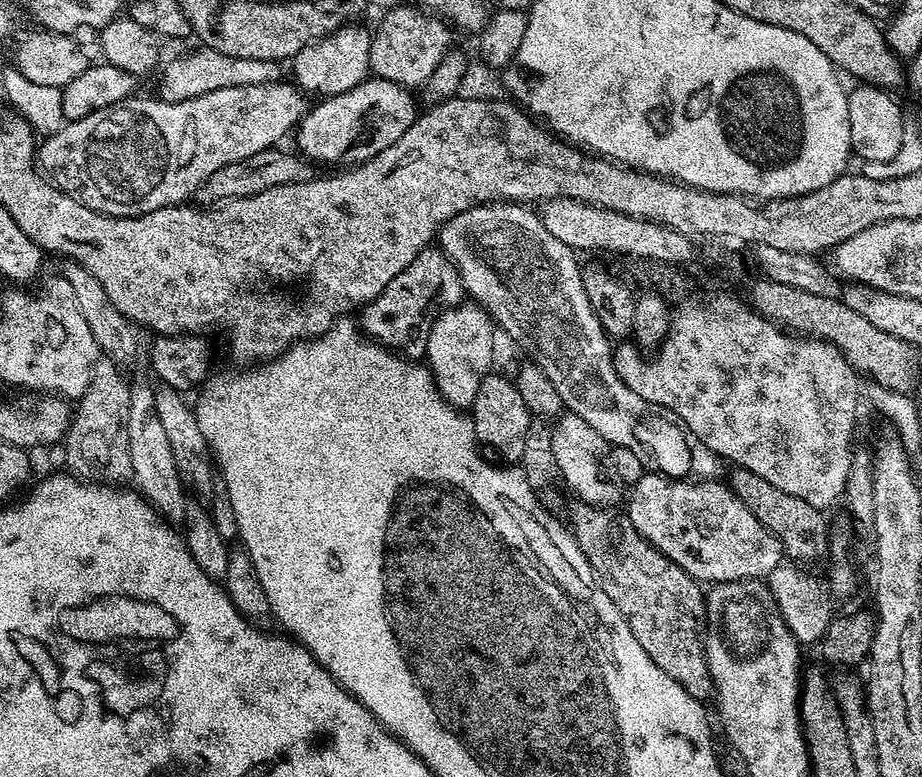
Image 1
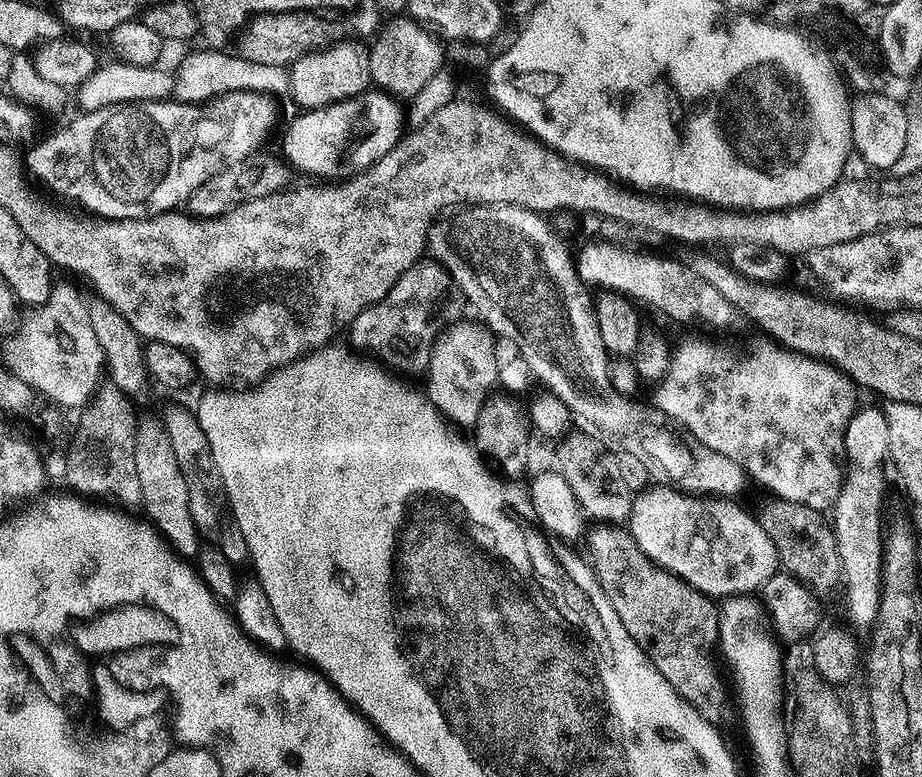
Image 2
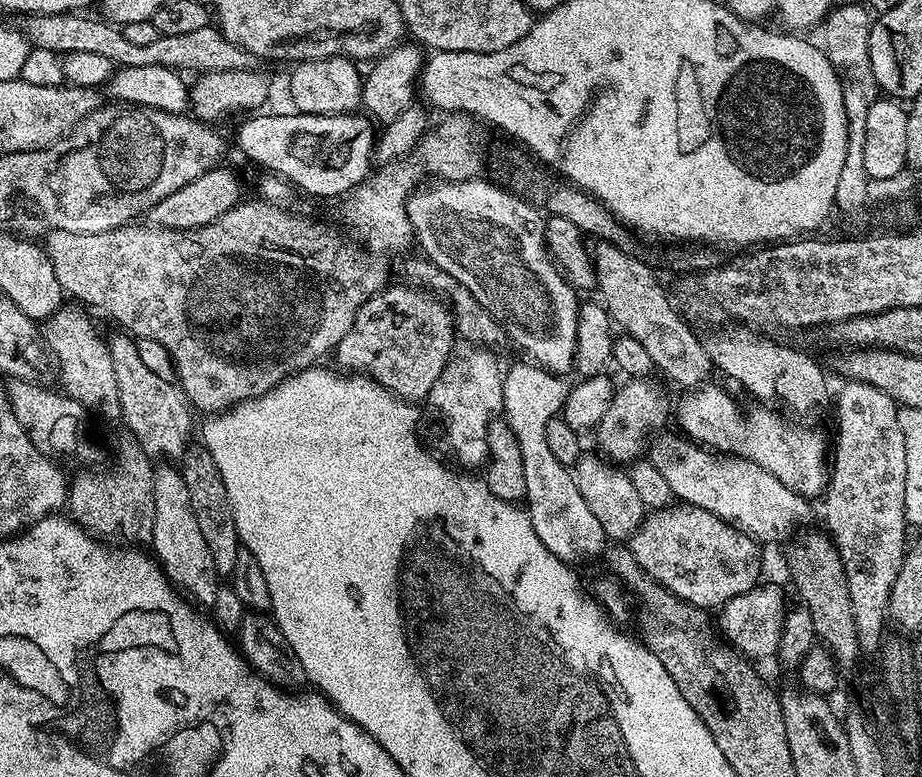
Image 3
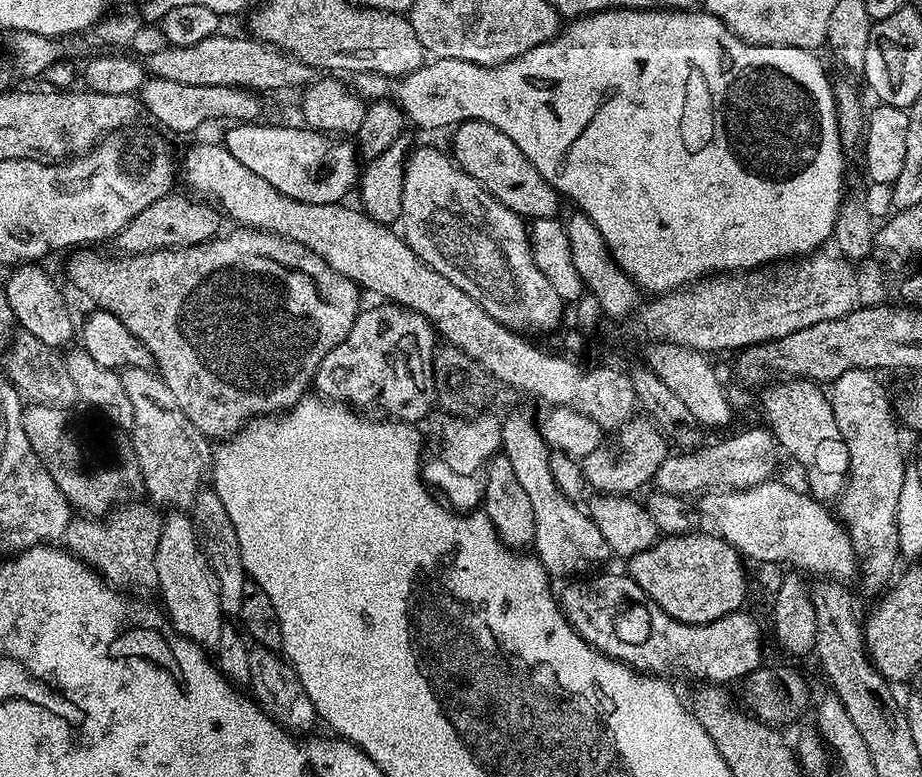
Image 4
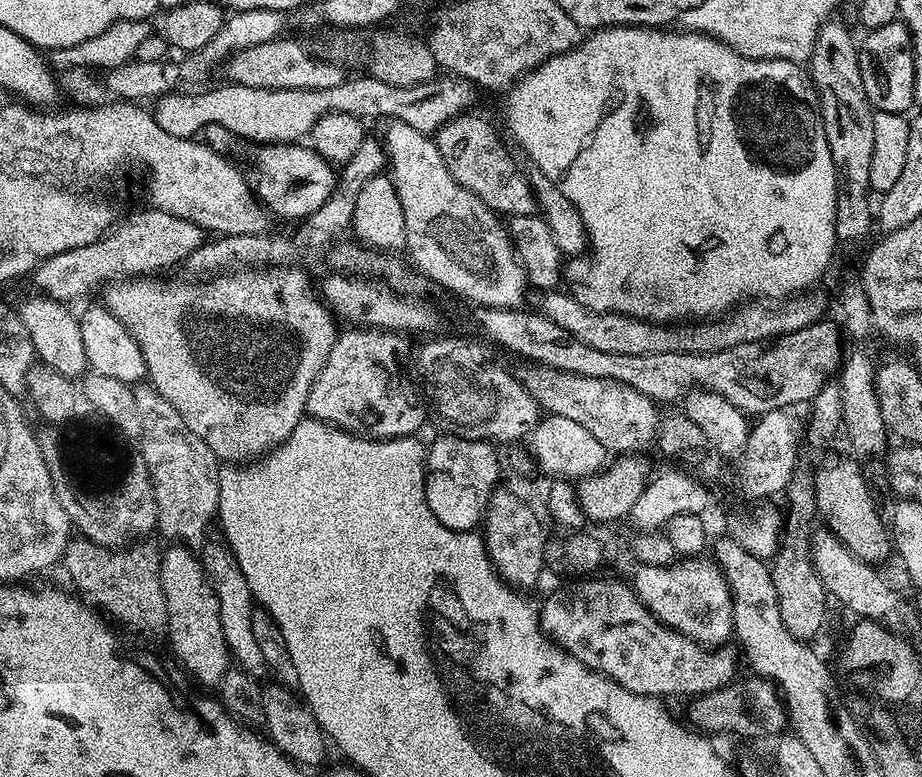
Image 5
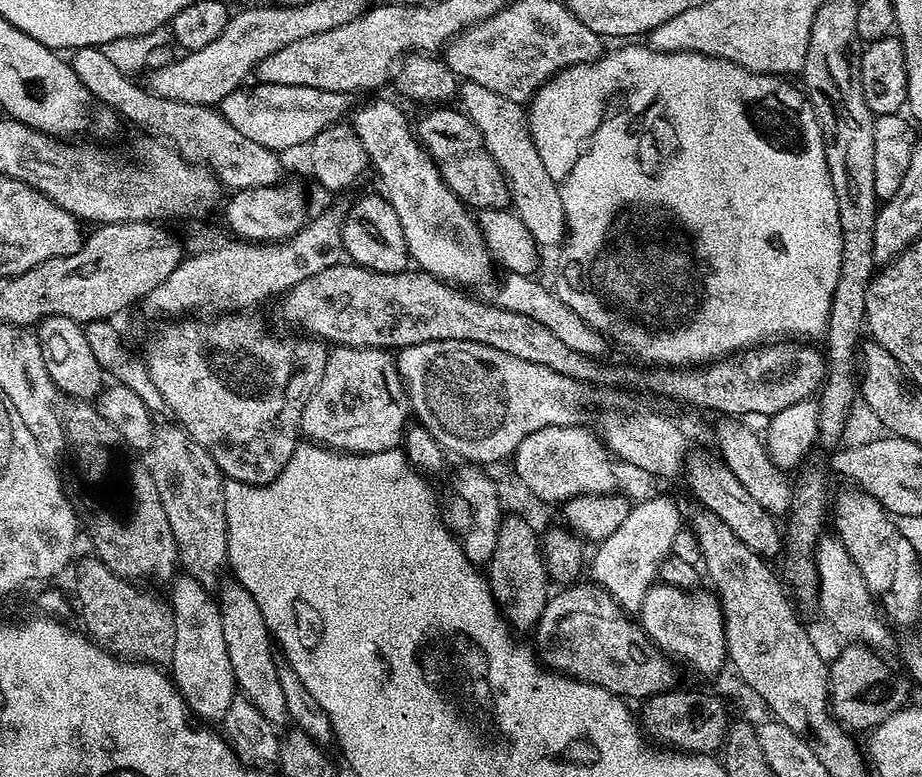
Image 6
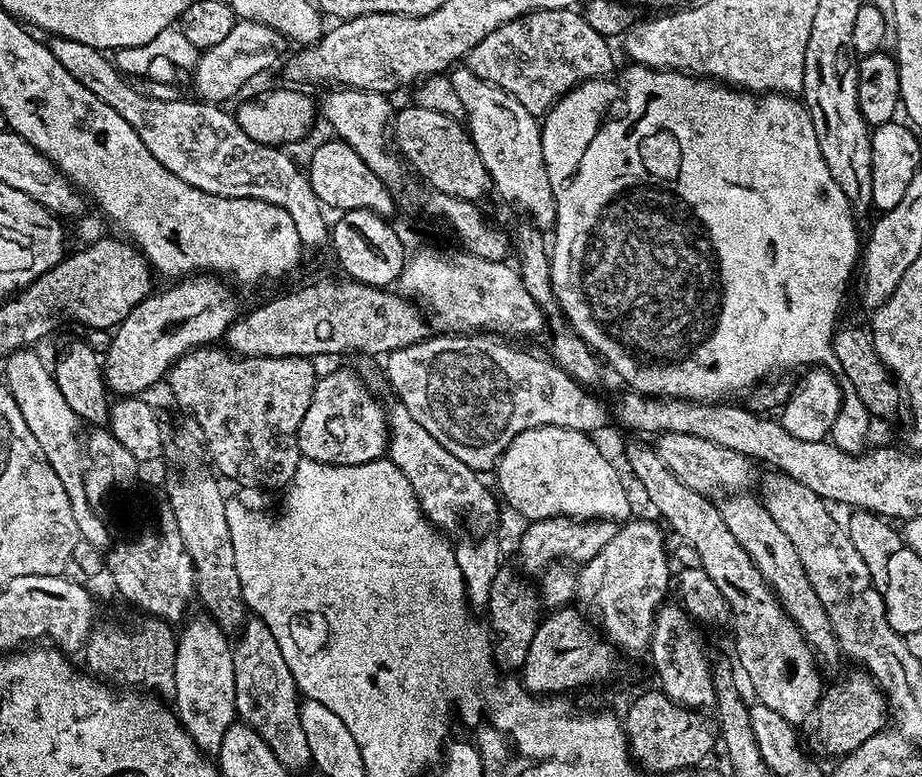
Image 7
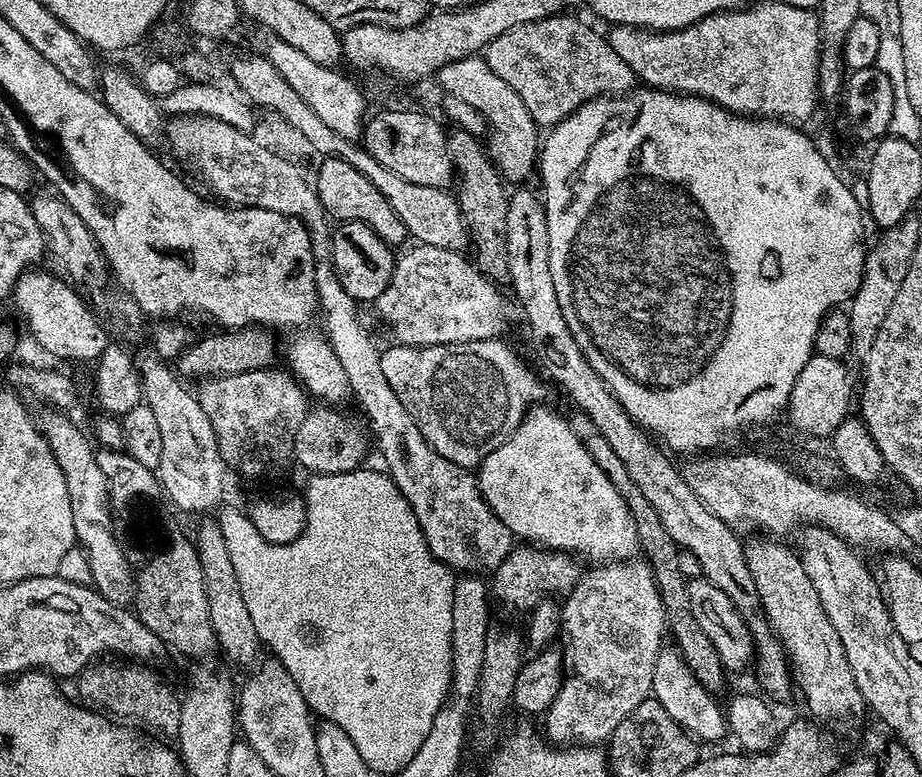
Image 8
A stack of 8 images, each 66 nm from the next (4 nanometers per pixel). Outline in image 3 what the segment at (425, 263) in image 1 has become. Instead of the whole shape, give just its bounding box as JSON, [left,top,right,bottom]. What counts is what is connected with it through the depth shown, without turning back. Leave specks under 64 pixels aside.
[334,286,456,404]

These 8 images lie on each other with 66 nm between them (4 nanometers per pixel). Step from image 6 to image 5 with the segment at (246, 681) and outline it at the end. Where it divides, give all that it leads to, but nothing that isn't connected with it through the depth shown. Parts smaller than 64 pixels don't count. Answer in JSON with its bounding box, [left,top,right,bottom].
[198,539,265,674]

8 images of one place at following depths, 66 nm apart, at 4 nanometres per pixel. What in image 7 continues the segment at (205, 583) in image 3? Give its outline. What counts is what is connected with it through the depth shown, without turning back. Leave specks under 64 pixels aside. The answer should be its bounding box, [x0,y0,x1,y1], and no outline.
[172,614,237,754]

